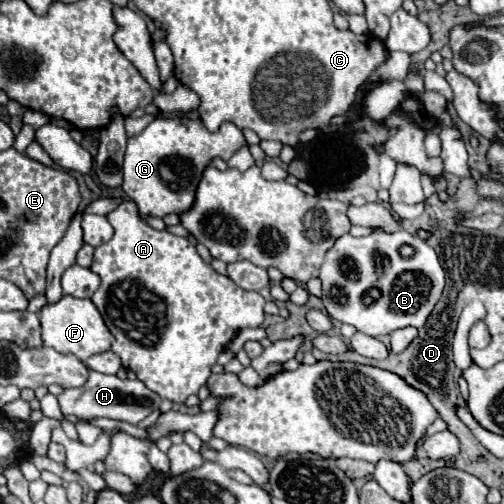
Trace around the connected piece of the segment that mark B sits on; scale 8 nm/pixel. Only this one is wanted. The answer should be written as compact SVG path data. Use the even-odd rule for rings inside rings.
M398 229L394 233L374 231L366 237L352 237L350 233L344 233L342 237L336 239L334 247L326 253L324 265L320 269L322 291L324 291L322 303L332 319L354 325L358 331L362 331L370 337L380 337L380 335L388 335L402 327L422 327L424 321L428 319L430 311L434 309L436 301L442 295L444 281L446 281L444 277L446 277L446 273L440 267L440 261L438 261L438 255L434 253L434 249L428 247L420 237L410 235L406 229ZM402 245L410 245L414 249L414 255L404 259L400 255ZM370 289L378 289L380 297L368 305Z

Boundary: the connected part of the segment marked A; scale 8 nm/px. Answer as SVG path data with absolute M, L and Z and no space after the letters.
M124 201L106 217L114 227L114 237L96 247L90 269L102 279L102 285L92 295L92 301L114 335L112 351L122 359L126 369L134 371L138 379L146 383L148 389L156 391L162 399L184 403L186 397L198 393L198 389L206 385L208 377L212 375L210 367L216 363L218 355L224 351L234 333L244 327L262 325L266 301L260 293L244 291L226 275L216 273L196 253L194 245L186 237L152 229L140 219L134 201Z

